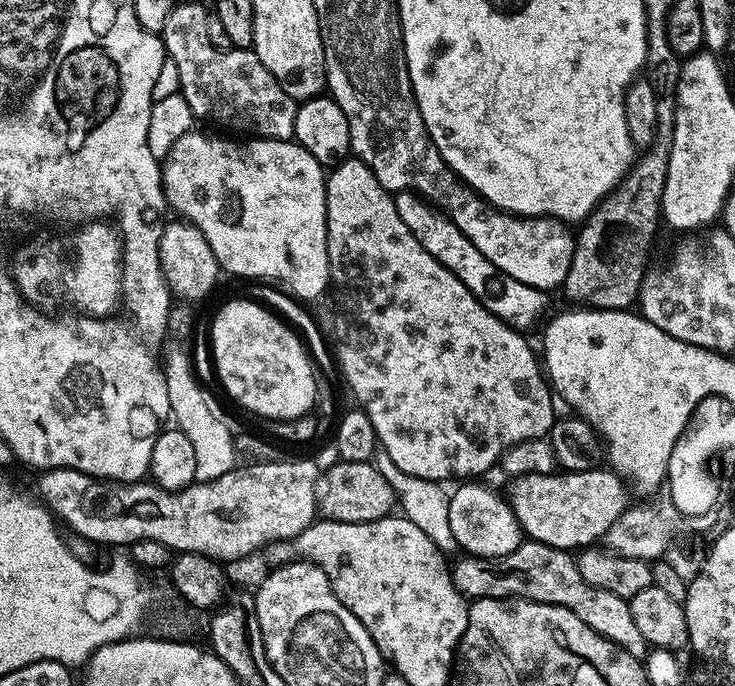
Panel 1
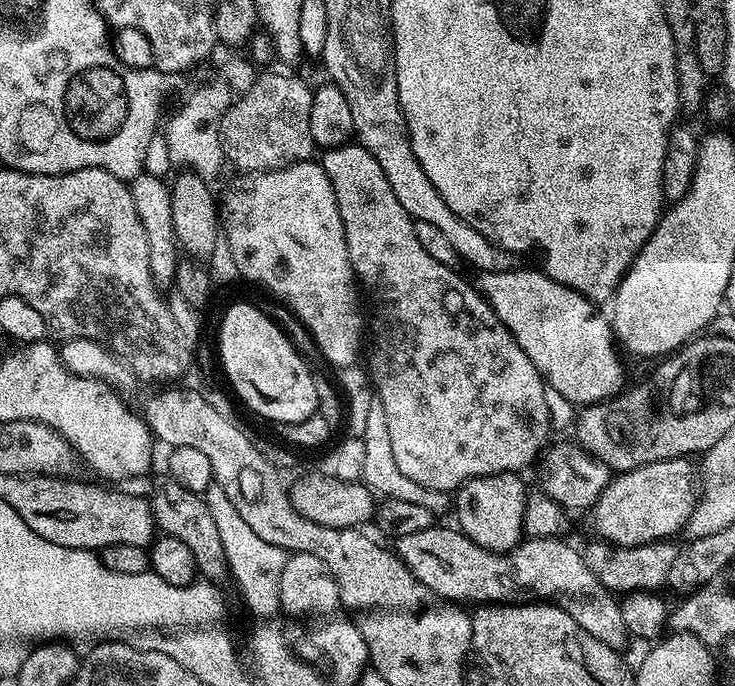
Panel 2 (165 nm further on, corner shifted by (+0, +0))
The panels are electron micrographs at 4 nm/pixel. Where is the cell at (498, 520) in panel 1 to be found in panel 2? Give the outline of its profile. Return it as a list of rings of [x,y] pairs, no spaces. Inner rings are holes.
[[[499,472],[493,476],[479,476],[461,484],[454,496],[455,523],[459,531],[486,550],[511,552],[525,535],[526,491],[524,492],[524,484],[520,478],[515,472]]]

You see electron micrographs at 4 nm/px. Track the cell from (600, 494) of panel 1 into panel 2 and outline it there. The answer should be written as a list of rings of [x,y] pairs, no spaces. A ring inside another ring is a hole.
[[[688,458],[663,460],[662,462],[650,462],[646,466],[638,466],[629,472],[613,475],[608,485],[604,487],[600,499],[594,504],[596,508],[595,535],[607,540],[610,544],[638,546],[672,538],[675,532],[683,533],[698,499],[698,472],[697,469],[696,472],[692,469],[692,463],[693,461]]]

